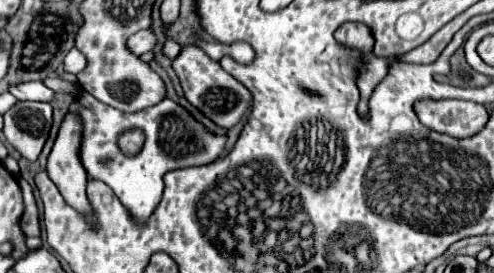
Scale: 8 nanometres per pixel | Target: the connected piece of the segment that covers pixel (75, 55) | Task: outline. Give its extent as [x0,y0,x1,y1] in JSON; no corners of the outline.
[65,48,87,74]

